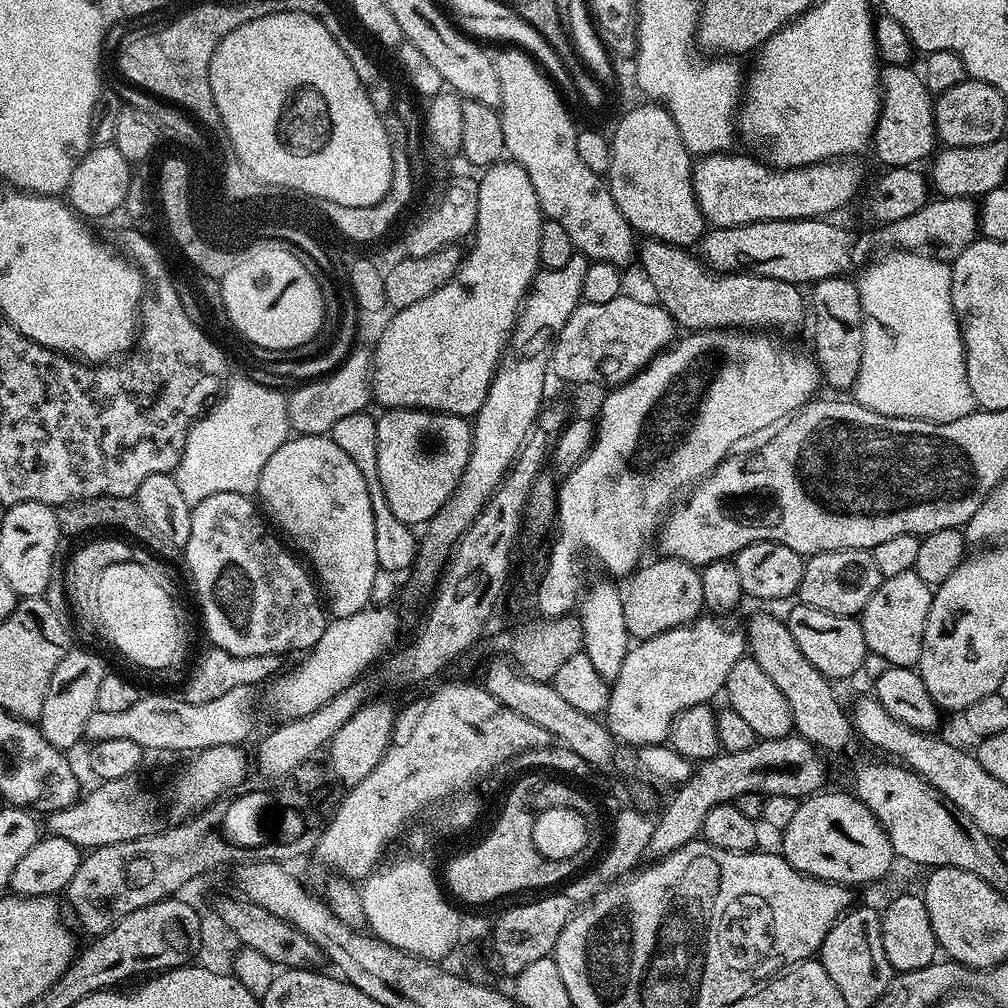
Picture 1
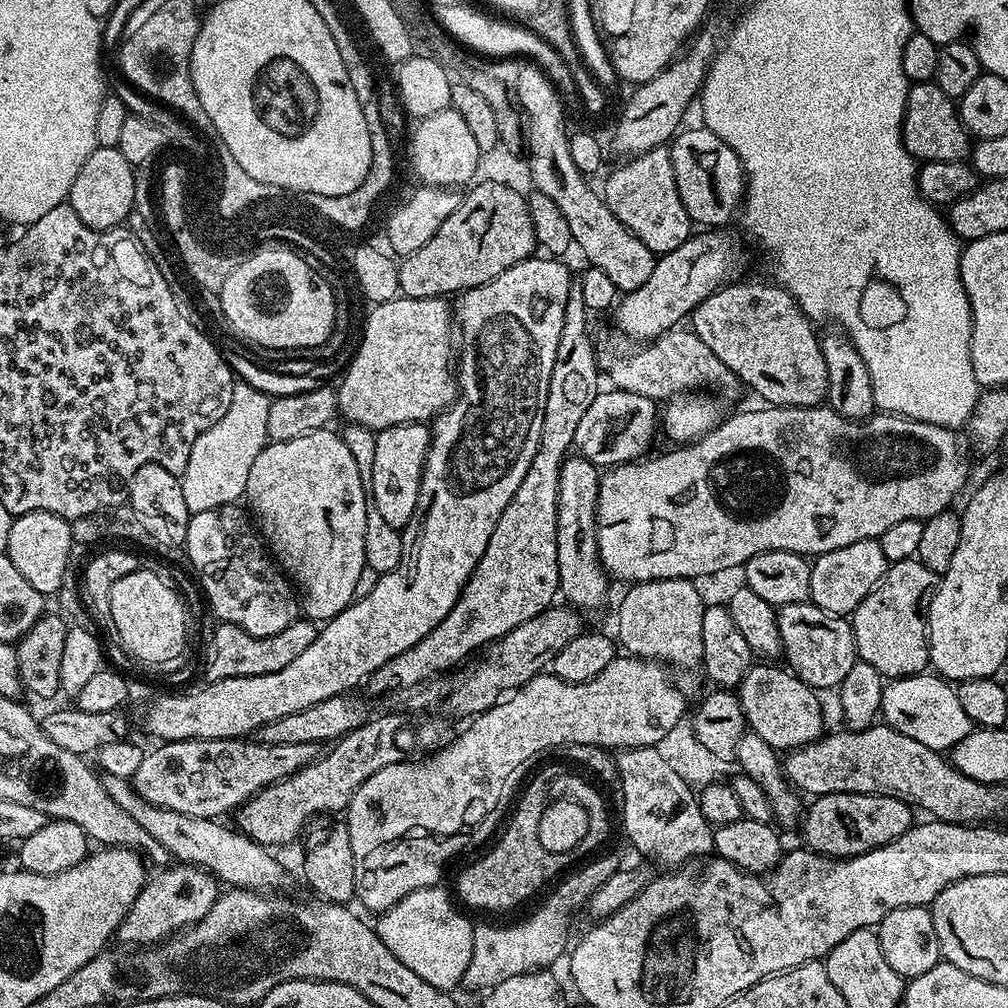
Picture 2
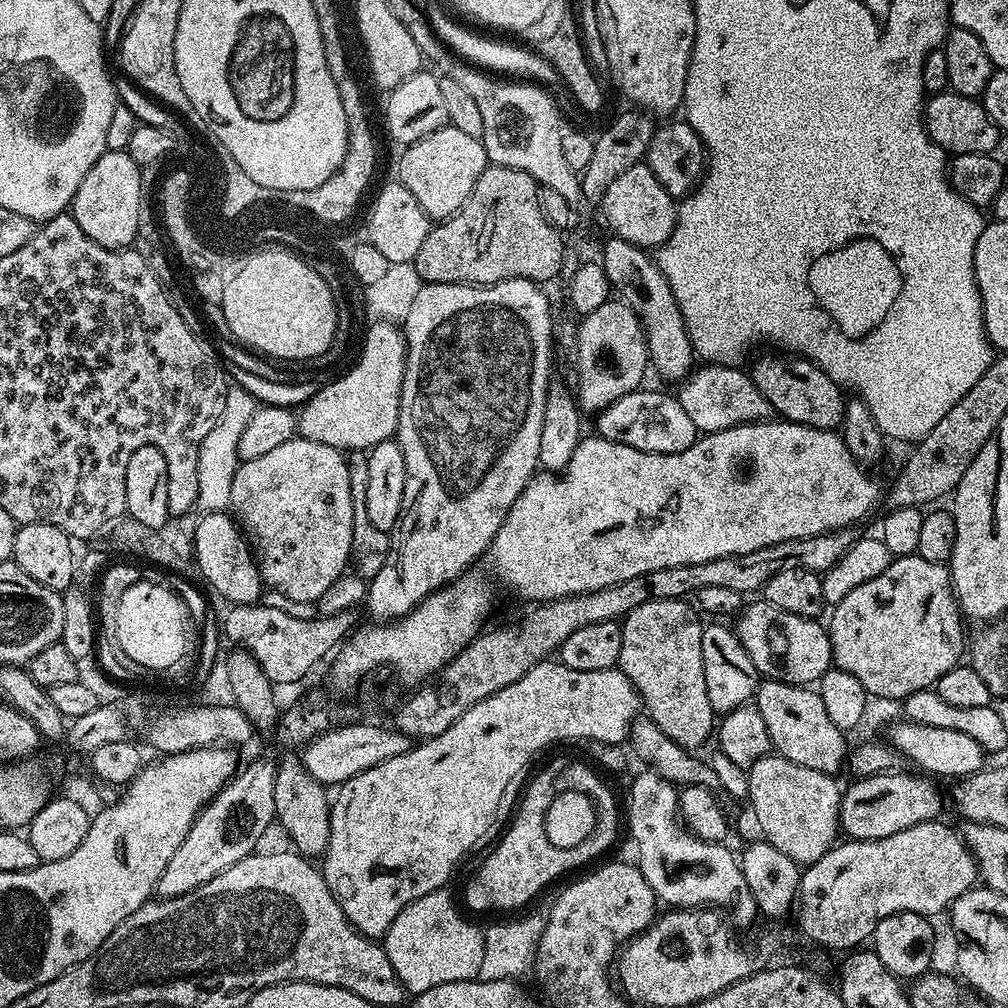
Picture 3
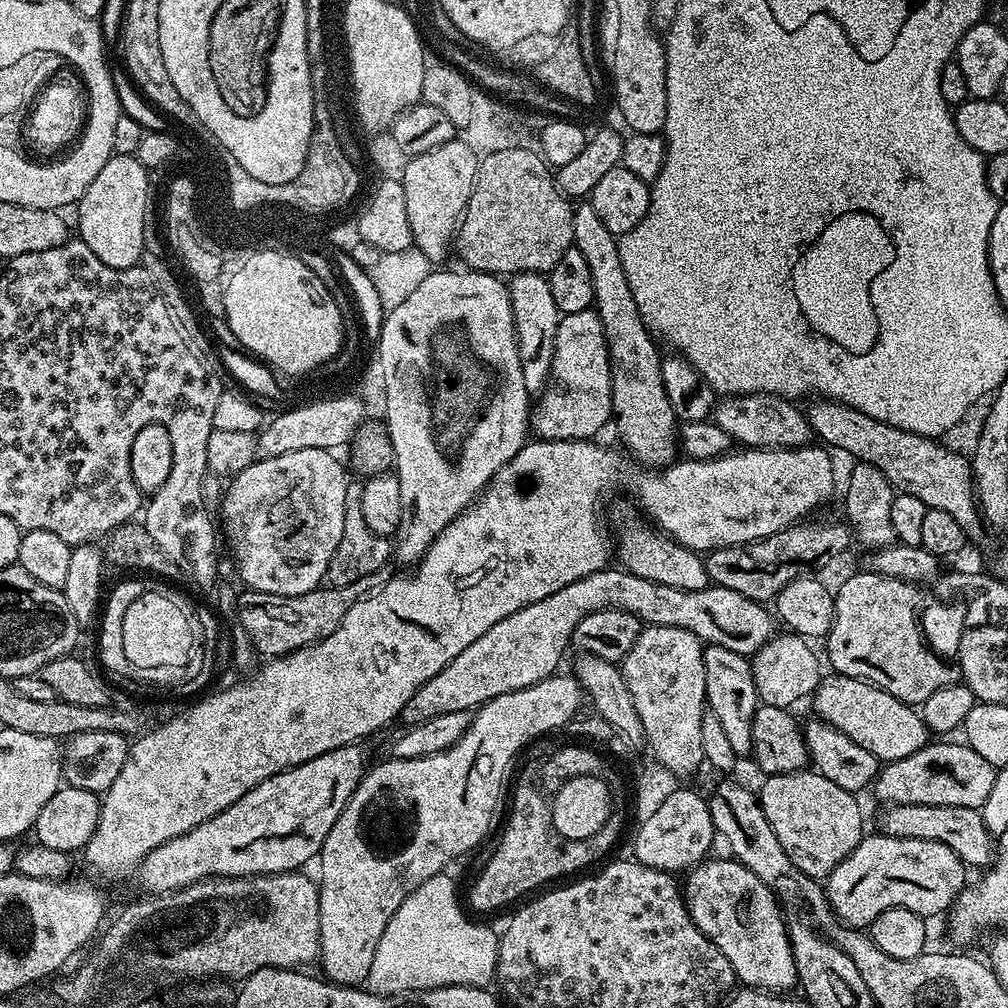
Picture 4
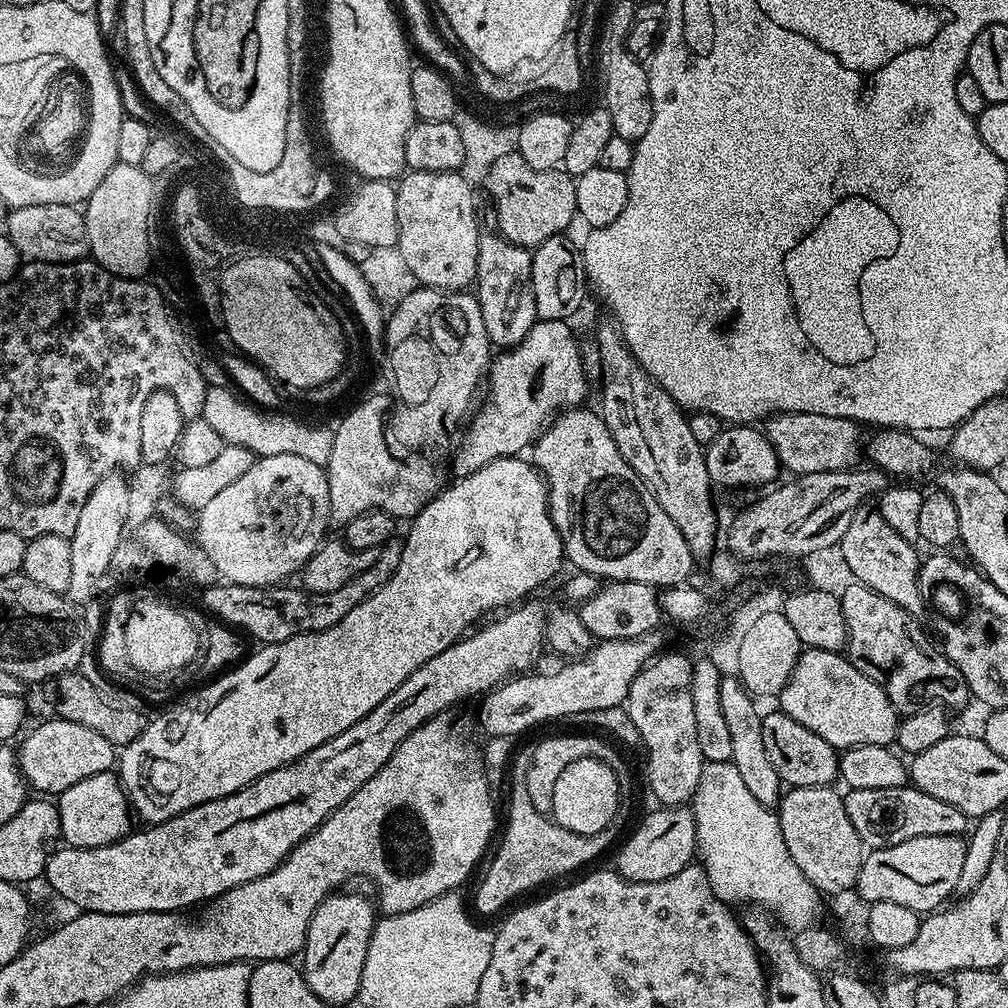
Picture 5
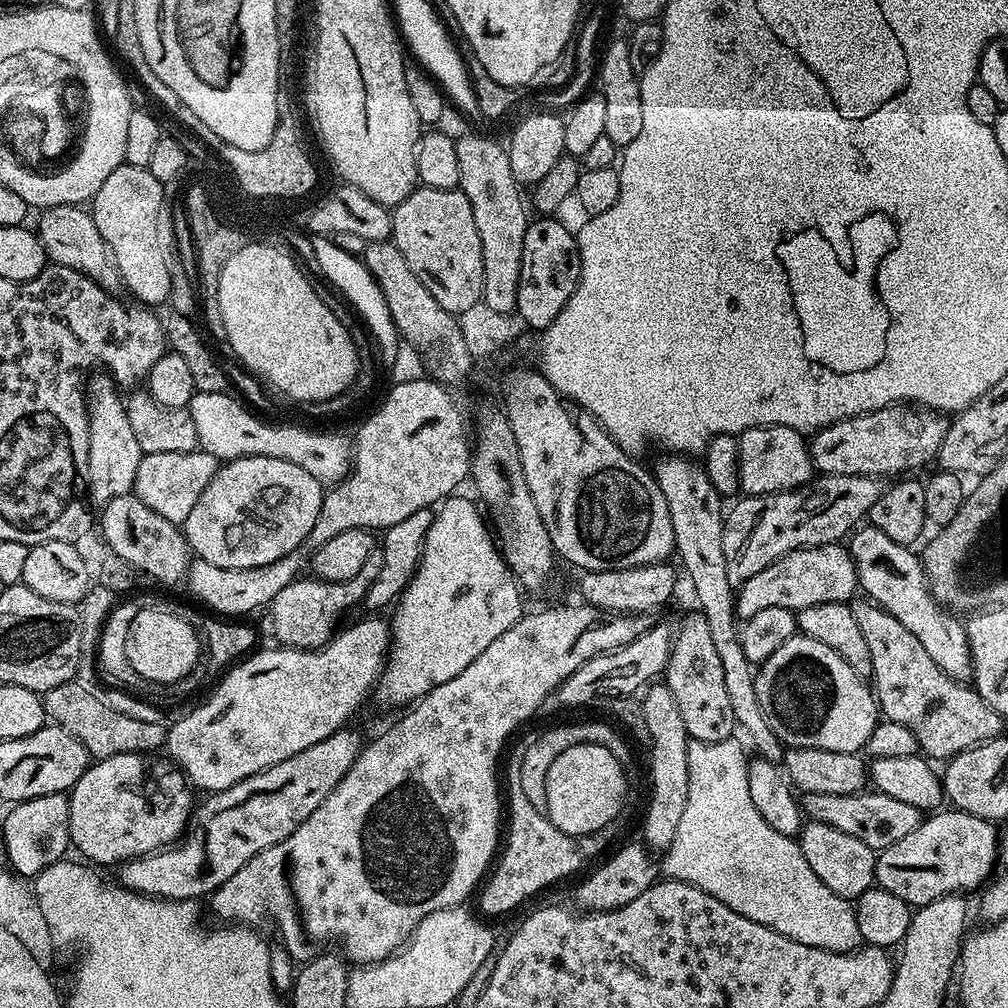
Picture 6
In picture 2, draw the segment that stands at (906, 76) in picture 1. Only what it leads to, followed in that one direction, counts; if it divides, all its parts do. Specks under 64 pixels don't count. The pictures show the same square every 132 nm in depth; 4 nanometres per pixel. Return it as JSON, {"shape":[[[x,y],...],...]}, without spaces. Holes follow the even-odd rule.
{"shape":[[[935,82],[912,84],[908,89],[904,111],[904,145],[917,162],[950,162],[964,160],[969,155],[970,137],[960,120],[957,101],[942,94]]]}

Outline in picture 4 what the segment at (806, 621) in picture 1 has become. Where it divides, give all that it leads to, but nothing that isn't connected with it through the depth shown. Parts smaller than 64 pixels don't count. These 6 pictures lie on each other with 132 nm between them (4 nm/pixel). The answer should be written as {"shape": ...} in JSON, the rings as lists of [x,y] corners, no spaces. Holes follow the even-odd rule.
{"shape":[[[609,566],[598,570],[594,574],[590,574],[586,578],[578,578],[578,582],[570,582],[570,586],[562,586],[562,590],[558,590],[558,594],[550,594],[550,598],[542,598],[542,602],[534,602],[530,606],[526,606],[522,610],[510,614],[510,618],[502,618],[502,622],[498,622],[498,626],[490,626],[490,630],[486,630],[486,634],[482,634],[482,638],[478,638],[478,642],[470,642],[470,646],[466,646],[466,650],[462,650],[462,654],[458,654],[458,658],[454,658],[454,662],[450,662],[442,670],[438,670],[438,674],[434,674],[434,678],[430,678],[430,682],[426,682],[420,687],[414,694],[414,698],[410,698],[410,702],[406,702],[402,713],[402,720],[404,720],[403,723],[405,725],[409,725],[422,722],[426,718],[438,718],[438,714],[454,714],[454,710],[466,710],[471,713],[479,708],[480,705],[490,702],[502,694],[510,694],[514,690],[522,690],[526,686],[534,686],[538,681],[545,680],[548,676],[557,675],[559,668],[556,667],[559,666],[560,659],[564,656],[564,651],[569,651],[574,630],[578,626],[578,622],[582,622],[582,618],[586,618],[586,614],[594,614],[602,610],[626,610],[626,614],[634,614],[634,618],[638,618],[641,625],[678,626],[682,630],[690,630],[690,634],[697,636],[705,645],[717,644],[718,646],[726,646],[726,650],[734,650],[734,654],[742,654],[743,656],[752,658],[774,636],[774,630],[772,630],[772,620],[774,624],[773,613],[769,609],[768,613],[764,608],[767,607],[761,601],[742,598],[742,594],[738,594],[734,590],[709,586],[702,590],[687,592],[686,590],[678,590],[674,586],[662,586],[662,582],[650,582],[650,578],[638,578],[638,574],[625,572],[619,566]]]}

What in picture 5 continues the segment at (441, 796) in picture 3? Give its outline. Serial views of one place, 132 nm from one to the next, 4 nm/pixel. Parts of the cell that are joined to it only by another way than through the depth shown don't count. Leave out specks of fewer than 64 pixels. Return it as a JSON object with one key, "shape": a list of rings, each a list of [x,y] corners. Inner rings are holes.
{"shape":[[[340,890],[316,907],[306,930],[302,949],[304,981],[329,1006],[348,1004],[360,995],[362,966],[366,966],[366,950],[378,919],[378,908],[356,892]]]}

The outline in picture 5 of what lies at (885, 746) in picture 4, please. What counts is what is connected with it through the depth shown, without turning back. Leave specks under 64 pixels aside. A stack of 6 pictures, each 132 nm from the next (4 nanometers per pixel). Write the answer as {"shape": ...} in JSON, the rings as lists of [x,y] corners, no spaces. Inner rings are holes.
{"shape":[[[804,648],[778,701],[779,711],[794,718],[794,722],[802,722],[806,730],[814,730],[818,738],[830,742],[830,746],[838,750],[863,744],[888,746],[896,739],[898,713],[887,694],[840,652]]]}

